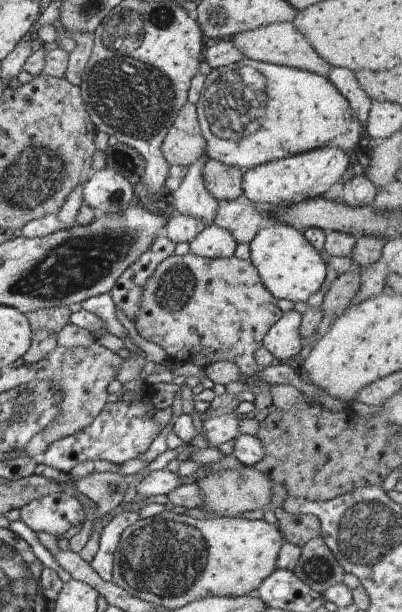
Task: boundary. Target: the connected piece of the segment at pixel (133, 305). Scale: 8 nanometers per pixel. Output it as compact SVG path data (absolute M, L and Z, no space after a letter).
M165 235L157 236L153 240L153 244L149 246L149 250L119 276L119 280L110 290L115 308L119 307L133 321L141 310L143 288L145 288L149 276L155 272L157 265L173 255L175 250L176 243Z

